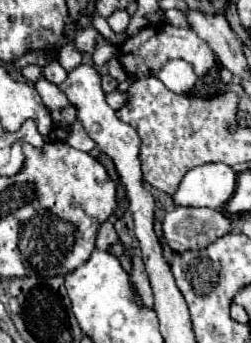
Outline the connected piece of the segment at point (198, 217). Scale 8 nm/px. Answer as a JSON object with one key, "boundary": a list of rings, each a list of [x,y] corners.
{"boundary":[[[177,206],[163,220],[163,236],[173,252],[203,250],[229,232],[231,220],[221,210],[211,208]]]}

